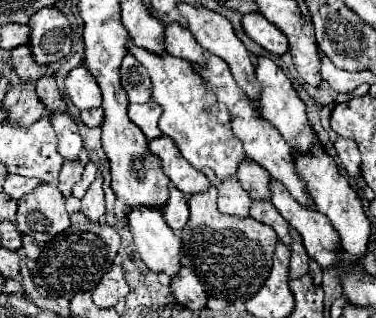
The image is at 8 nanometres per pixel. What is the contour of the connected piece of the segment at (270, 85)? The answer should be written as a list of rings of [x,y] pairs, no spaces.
[[[258,57],[256,61],[258,61],[256,63],[256,77],[258,77],[260,85],[262,85],[262,117],[266,121],[270,121],[280,131],[280,135],[286,139],[286,143],[294,151],[298,151],[302,155],[310,153],[312,147],[314,147],[316,135],[314,135],[314,131],[312,131],[312,127],[308,123],[306,105],[300,101],[300,97],[296,95],[292,83],[288,81],[288,77],[282,73],[282,69],[272,59]]]

